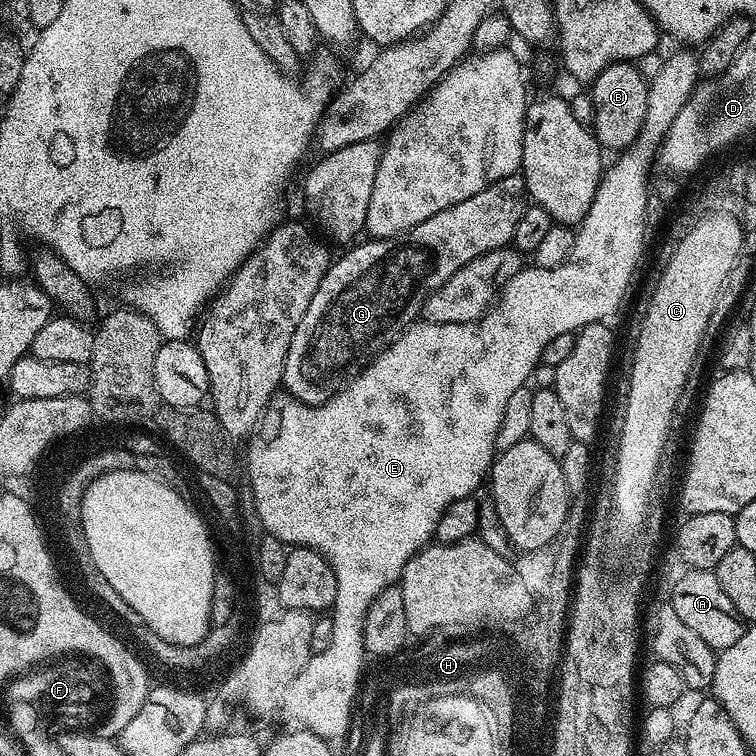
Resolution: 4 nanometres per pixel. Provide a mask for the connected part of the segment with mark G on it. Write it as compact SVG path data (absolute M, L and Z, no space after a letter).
M523 175L507 176L478 190L478 194L474 194L474 198L466 198L466 202L458 202L446 210L438 210L434 218L426 218L426 222L406 230L401 236L391 236L385 240L368 238L365 239L365 244L353 243L345 256L340 256L337 260L335 257L329 263L318 290L314 290L314 298L310 298L310 306L306 306L306 314L302 314L298 330L294 330L294 338L290 338L290 350L286 354L282 381L287 395L293 400L301 400L303 404L327 402L330 395L328 387L331 386L332 379L343 368L355 369L369 363L372 357L393 344L411 324L417 323L428 295L436 292L438 286L442 286L442 282L450 278L450 274L462 270L466 262L490 250L509 247L514 226L518 226L518 218L522 218L524 209L529 204L530 197Z

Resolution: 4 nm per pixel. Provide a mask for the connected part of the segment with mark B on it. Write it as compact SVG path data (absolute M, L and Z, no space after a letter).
M625 62L606 66L606 70L602 70L602 74L598 74L598 78L591 81L590 88L592 88L590 127L601 149L623 150L631 148L632 143L639 138L646 118L648 81L642 78L635 63Z

